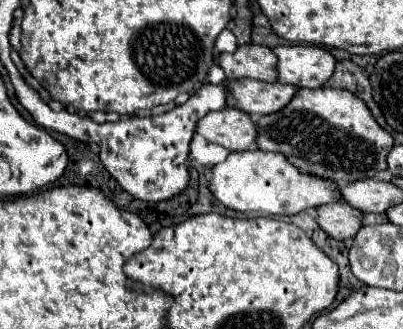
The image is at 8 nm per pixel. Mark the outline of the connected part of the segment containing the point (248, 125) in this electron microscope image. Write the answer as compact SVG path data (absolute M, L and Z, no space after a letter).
M220 109L198 119L196 133L200 133L206 141L218 143L228 151L244 151L252 149L256 141L256 123L240 109Z

